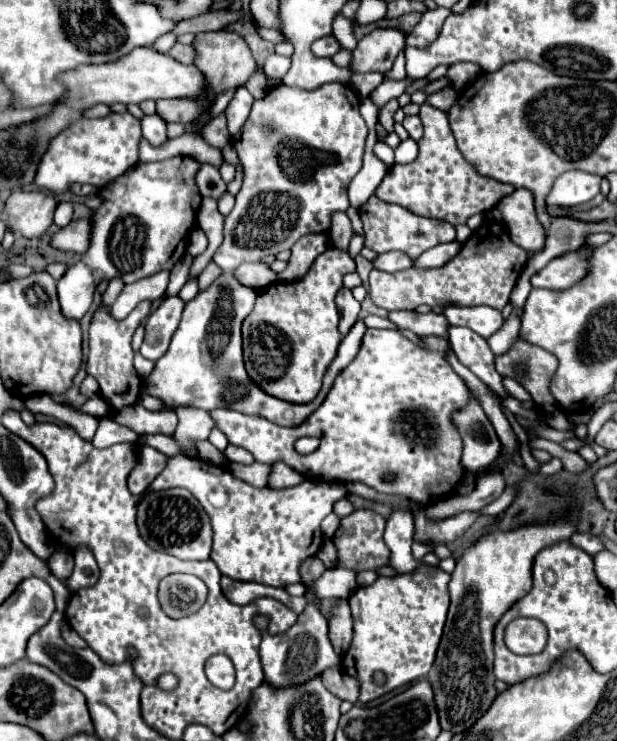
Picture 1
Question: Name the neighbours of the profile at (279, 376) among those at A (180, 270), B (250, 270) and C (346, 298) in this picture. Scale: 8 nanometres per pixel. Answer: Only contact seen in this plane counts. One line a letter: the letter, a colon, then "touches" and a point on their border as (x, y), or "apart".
A: apart
B: touches (268, 285)
C: touches (338, 312)

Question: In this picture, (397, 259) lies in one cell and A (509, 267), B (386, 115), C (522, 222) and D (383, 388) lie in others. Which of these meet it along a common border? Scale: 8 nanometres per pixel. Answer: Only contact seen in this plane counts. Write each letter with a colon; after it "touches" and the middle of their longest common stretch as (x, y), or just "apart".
A: touches (392, 272)
B: apart
C: apart
D: apart

